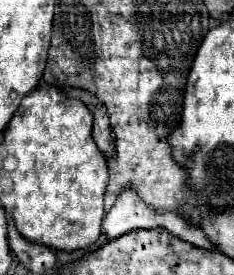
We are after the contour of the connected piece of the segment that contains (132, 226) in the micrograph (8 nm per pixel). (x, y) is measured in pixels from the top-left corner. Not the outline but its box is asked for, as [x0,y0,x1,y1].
[103,188,191,240]

